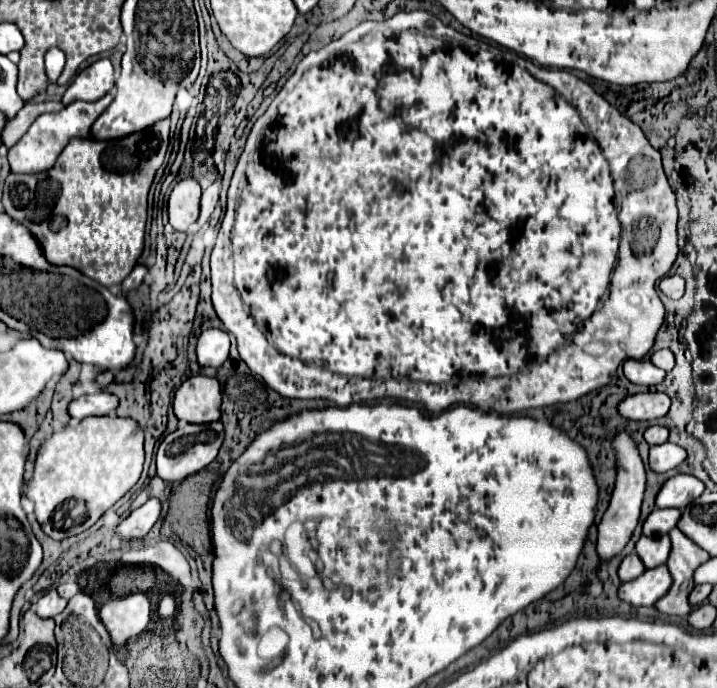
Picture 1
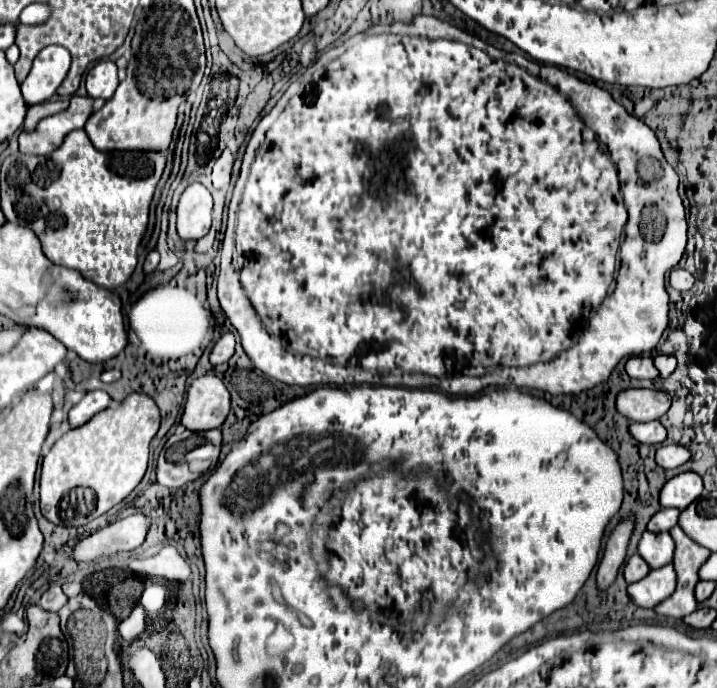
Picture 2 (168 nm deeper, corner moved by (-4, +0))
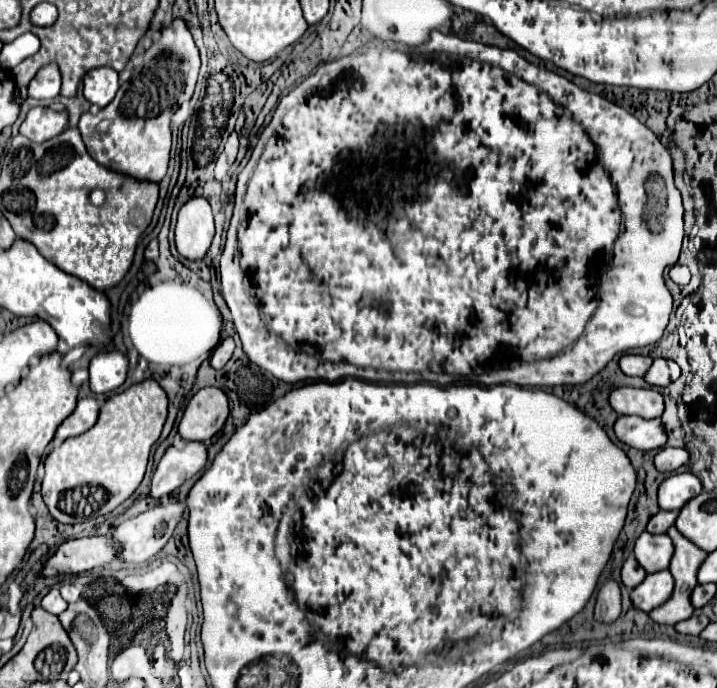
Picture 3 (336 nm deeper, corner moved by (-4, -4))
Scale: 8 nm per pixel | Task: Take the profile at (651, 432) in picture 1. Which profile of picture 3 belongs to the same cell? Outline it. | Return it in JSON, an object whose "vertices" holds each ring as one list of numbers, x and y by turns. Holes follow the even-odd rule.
{"vertices":[[618,416,614,422,614,434,620,442,636,450,656,450,666,446,666,430,660,418,640,418,640,416]]}

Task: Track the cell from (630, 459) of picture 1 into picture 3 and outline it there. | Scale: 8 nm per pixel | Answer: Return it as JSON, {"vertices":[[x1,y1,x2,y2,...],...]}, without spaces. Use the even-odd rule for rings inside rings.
{"vertices":[[608,580,596,598,596,610,594,618,604,624,612,624,620,618,622,614,622,598,620,598,620,588,614,580]]}

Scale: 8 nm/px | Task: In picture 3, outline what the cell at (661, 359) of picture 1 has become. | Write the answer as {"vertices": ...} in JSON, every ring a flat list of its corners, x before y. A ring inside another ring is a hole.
{"vertices":[[656,358,654,364,650,366,650,370,644,374,644,380,650,386,668,386,670,382,674,382,680,376,680,368,676,362,666,360,666,358]]}

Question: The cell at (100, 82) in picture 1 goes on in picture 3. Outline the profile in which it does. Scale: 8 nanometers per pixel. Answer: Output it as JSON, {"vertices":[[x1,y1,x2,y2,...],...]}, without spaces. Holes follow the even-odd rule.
{"vertices":[[106,66,88,70,82,80,84,98,96,104,98,108,104,108,106,104,110,104,119,88,119,73]]}

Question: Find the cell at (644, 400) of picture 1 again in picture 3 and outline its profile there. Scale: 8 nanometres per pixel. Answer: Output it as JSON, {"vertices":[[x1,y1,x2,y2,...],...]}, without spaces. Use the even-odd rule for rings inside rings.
{"vertices":[[614,388,610,392,610,406,618,414,636,414,640,418,658,418,664,412,664,398,658,390,648,388]]}

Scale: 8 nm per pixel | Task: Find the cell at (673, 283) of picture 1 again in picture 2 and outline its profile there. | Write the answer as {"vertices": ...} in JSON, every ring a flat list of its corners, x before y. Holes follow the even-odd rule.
{"vertices":[[676,268,676,270,670,272,670,286,676,288,676,290,686,292,686,290,690,290,694,286,694,276,690,272,686,272,686,270]]}

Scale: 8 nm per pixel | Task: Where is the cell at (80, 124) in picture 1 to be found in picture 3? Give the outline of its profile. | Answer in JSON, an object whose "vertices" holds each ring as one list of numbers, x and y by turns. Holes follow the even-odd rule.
{"vertices":[[36,106,28,112,20,126,20,132,32,142,46,142,56,134,64,132,68,126,68,112,54,112,44,106]]}

